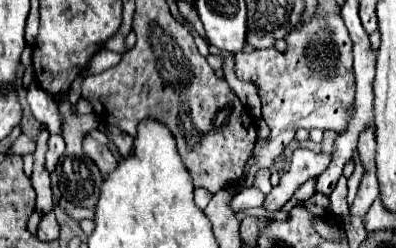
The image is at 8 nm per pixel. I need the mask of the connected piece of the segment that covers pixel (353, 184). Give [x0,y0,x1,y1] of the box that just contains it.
[347,149,363,208]

